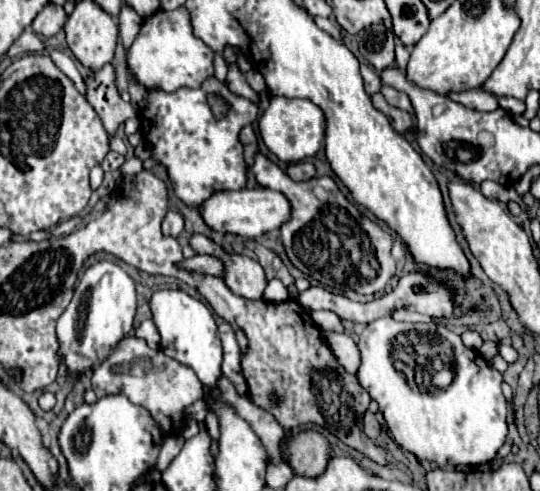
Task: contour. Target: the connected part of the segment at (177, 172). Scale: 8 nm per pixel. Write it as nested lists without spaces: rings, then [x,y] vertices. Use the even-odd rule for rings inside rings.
[[[208,77],[198,89],[178,89],[176,93],[148,93],[148,107],[140,113],[142,129],[144,129],[144,139],[148,147],[152,149],[152,157],[168,167],[168,175],[174,183],[176,195],[190,207],[198,209],[202,201],[206,201],[214,191],[224,191],[224,189],[242,189],[246,187],[246,165],[242,159],[242,145],[238,141],[238,133],[242,127],[250,125],[258,117],[258,107],[242,97],[236,97],[228,91],[226,83],[220,83],[214,77]],[[208,95],[220,95],[228,103],[228,111],[224,117],[214,117],[210,105],[208,105]]]

